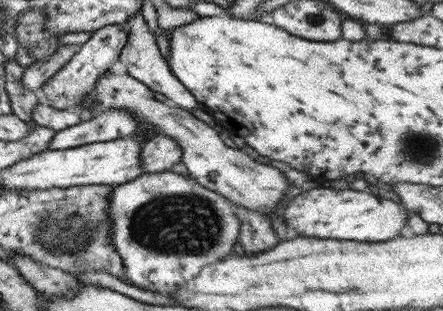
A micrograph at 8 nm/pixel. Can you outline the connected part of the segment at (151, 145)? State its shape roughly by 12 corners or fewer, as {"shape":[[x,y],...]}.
{"shape":[[157,134],[140,147],[144,173],[181,161],[176,140]]}

